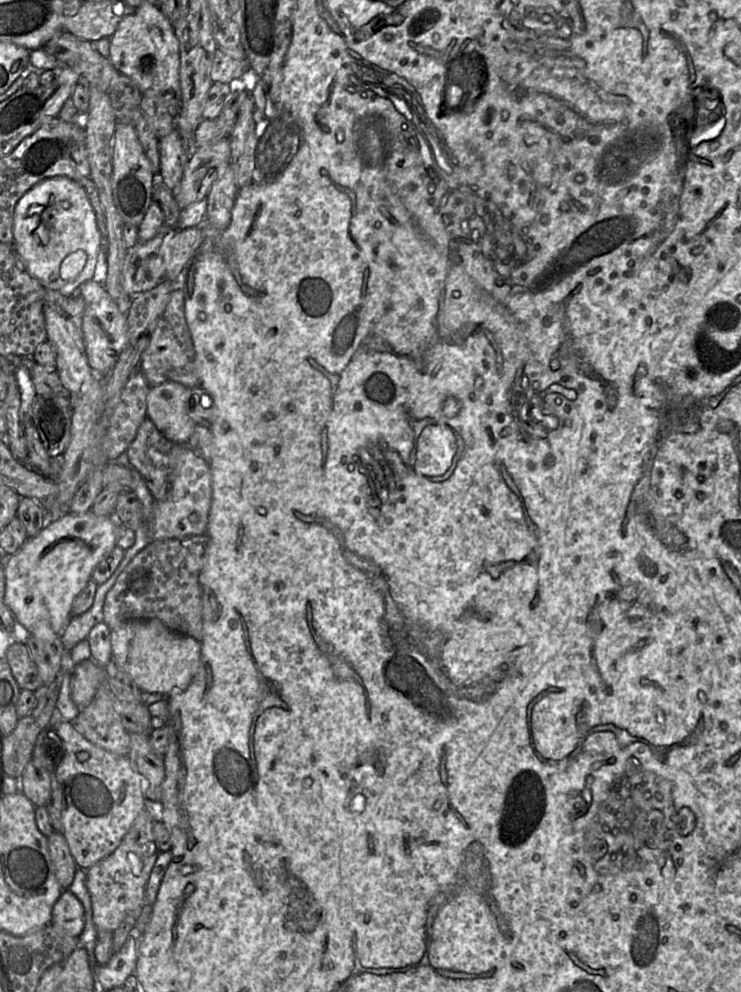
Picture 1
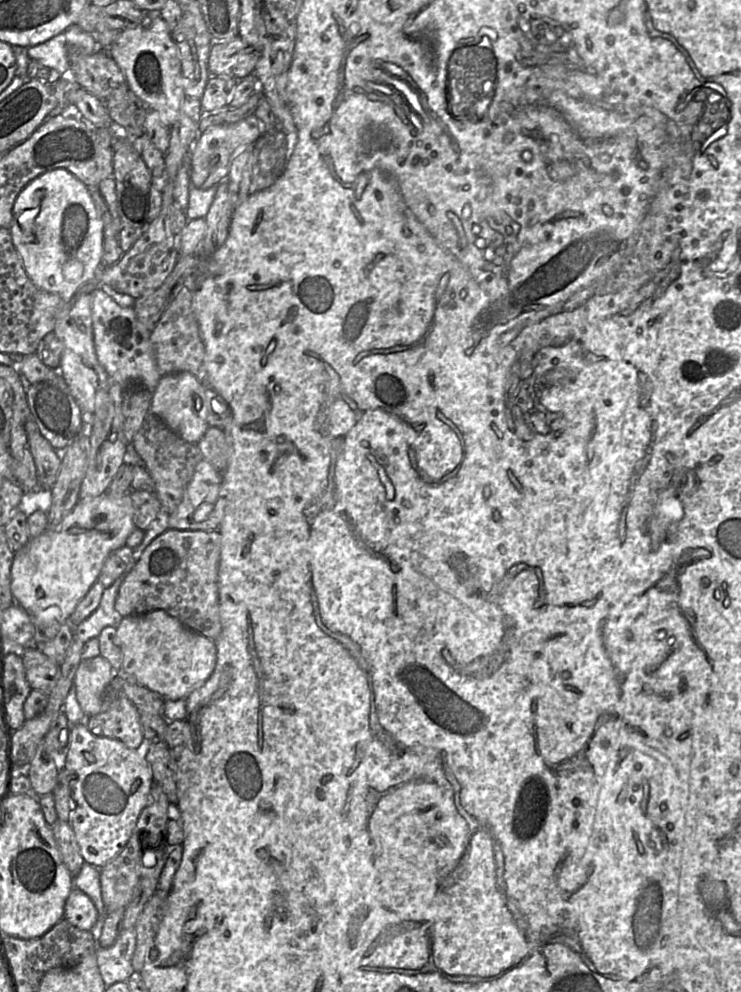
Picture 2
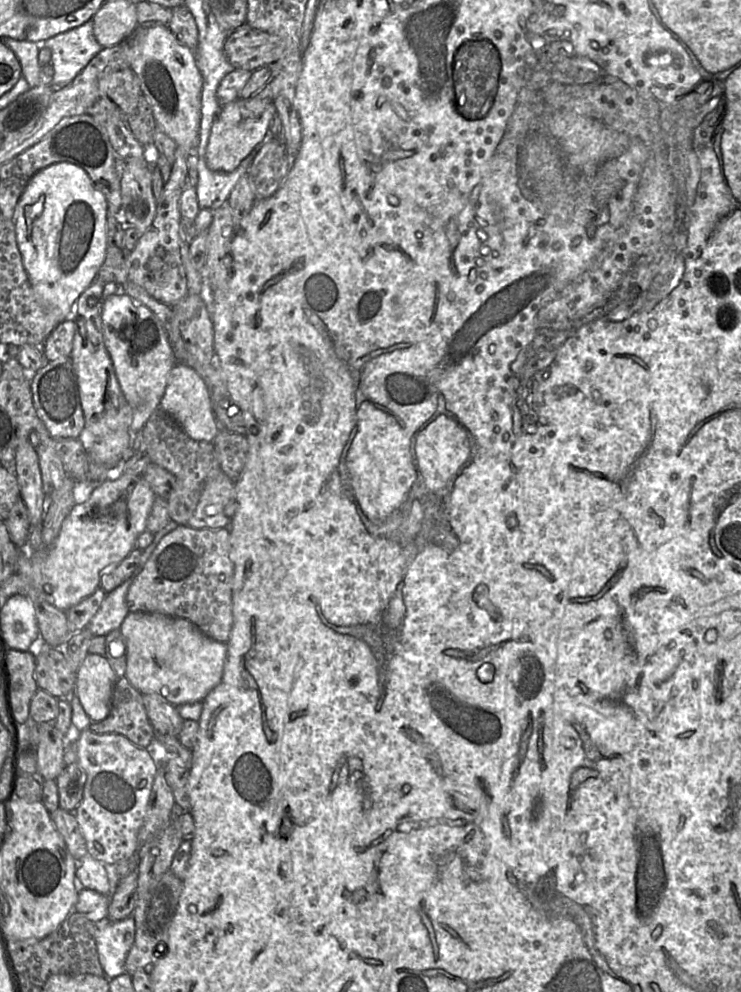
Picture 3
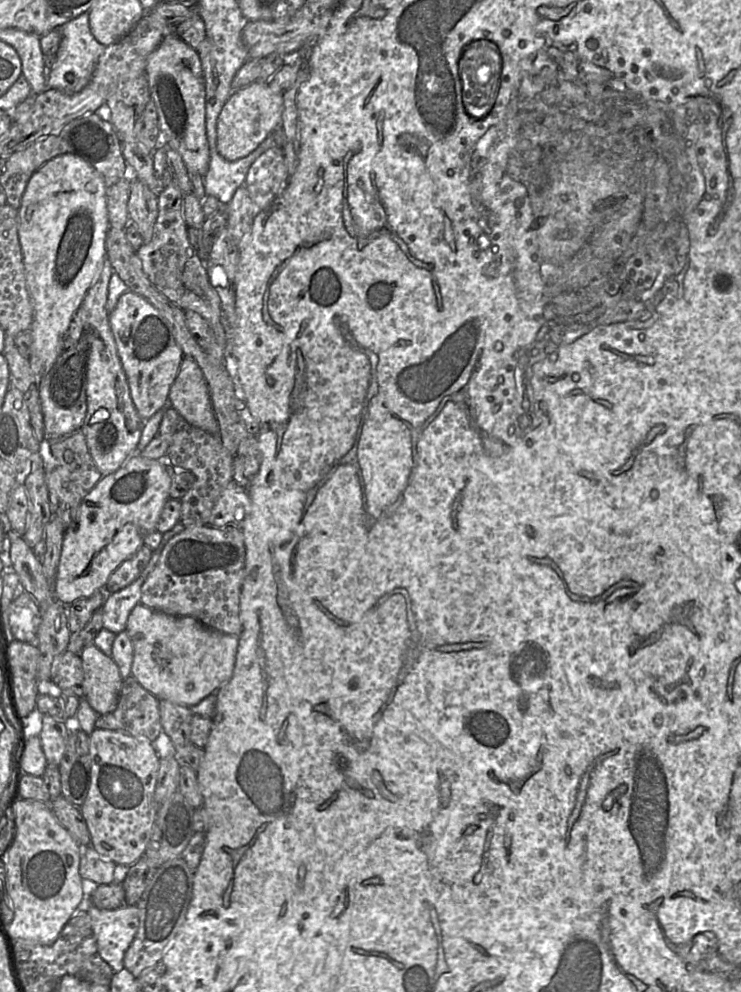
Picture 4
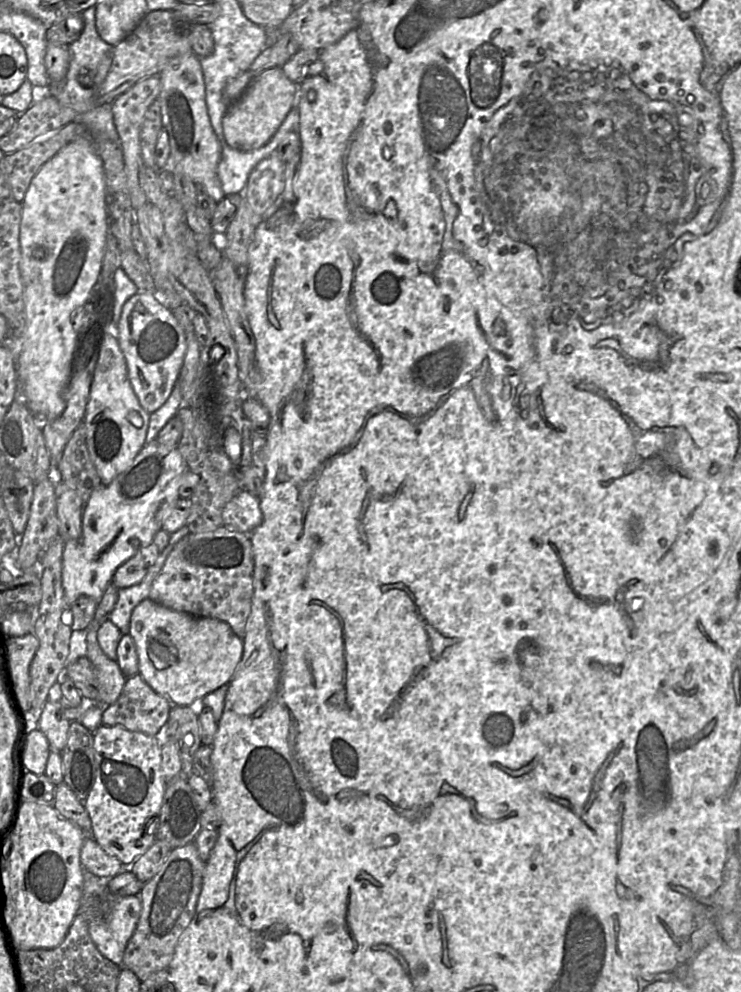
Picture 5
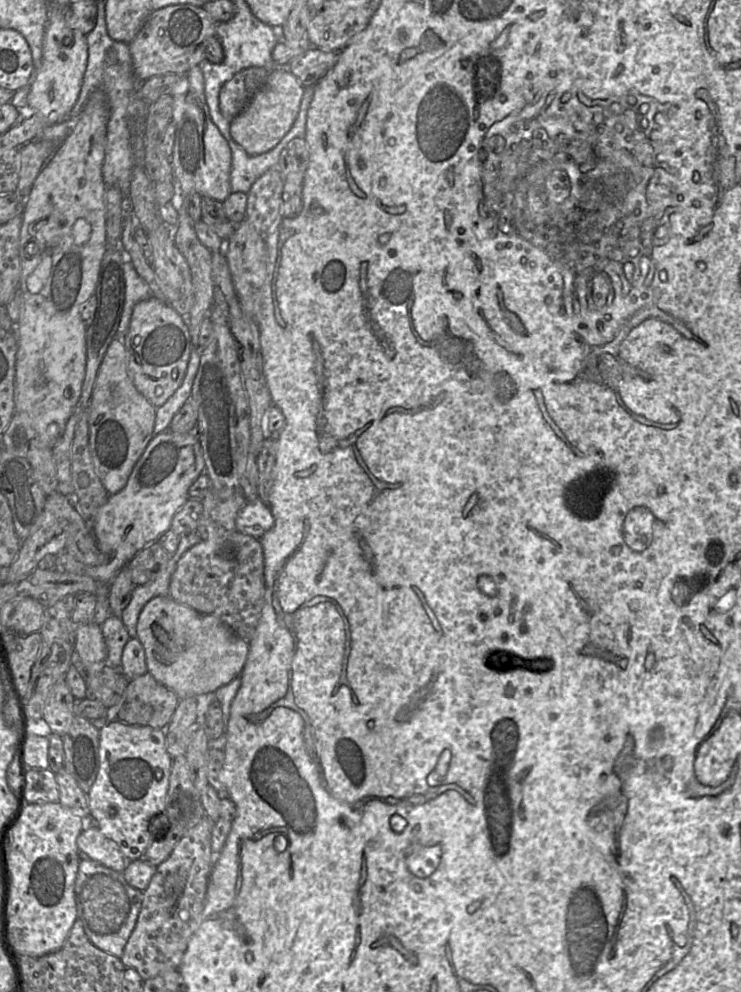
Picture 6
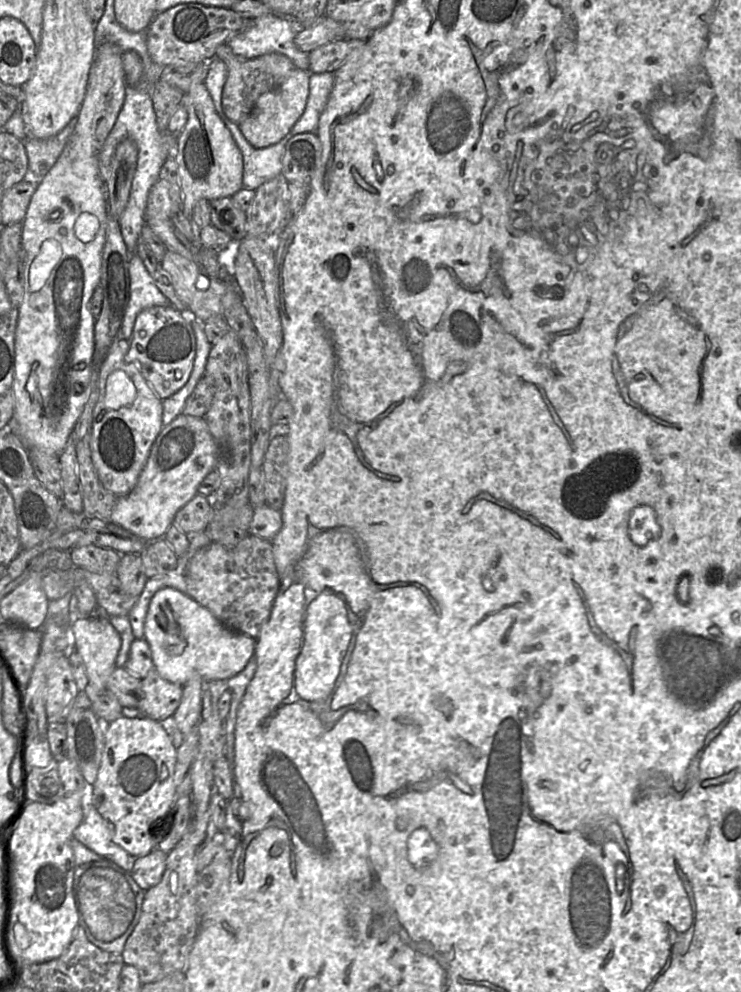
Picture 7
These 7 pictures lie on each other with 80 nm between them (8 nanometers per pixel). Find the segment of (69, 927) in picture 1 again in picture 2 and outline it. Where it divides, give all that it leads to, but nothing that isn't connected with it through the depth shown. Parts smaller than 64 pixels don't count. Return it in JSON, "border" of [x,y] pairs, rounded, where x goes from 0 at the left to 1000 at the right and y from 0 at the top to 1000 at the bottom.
{"border":[[[99,895],[88,910],[85,926],[109,938],[123,939],[134,926],[134,921],[120,903]]]}

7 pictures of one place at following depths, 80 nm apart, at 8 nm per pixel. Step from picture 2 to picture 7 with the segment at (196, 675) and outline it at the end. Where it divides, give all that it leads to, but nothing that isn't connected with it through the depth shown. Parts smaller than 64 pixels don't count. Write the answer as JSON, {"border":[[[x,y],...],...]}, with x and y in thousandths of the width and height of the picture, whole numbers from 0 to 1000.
{"border":[[[223,592],[213,595],[204,603],[198,621],[196,624],[193,645],[196,645],[200,648],[204,654],[205,664],[208,668],[208,675],[220,684],[244,692],[248,692],[263,679],[269,679],[275,686],[309,685],[314,681],[323,679],[332,672],[336,665],[343,662],[344,651],[345,651],[344,644],[341,644],[335,640],[310,635],[304,630],[301,630],[293,623],[290,623],[282,615],[271,611],[267,607],[252,601],[250,598],[244,598],[243,596],[229,592]]]}

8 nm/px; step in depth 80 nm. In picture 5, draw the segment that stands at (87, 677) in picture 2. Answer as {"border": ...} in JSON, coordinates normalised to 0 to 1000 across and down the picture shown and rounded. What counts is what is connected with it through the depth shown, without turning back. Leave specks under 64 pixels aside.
{"border":[[[120,635],[116,642],[116,660],[126,669],[132,689],[134,710],[139,713],[154,710],[169,691],[171,682],[159,668],[144,662],[131,646],[131,638]]]}

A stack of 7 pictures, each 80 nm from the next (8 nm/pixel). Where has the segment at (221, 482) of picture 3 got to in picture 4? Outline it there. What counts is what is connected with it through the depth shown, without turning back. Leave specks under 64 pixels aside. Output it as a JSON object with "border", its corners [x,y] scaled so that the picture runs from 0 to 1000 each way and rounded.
{"border":[[[312,486],[297,498],[281,525],[282,530],[323,530],[339,515],[333,493]]]}

